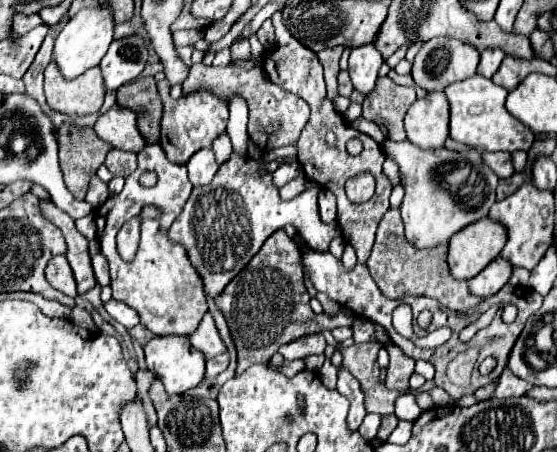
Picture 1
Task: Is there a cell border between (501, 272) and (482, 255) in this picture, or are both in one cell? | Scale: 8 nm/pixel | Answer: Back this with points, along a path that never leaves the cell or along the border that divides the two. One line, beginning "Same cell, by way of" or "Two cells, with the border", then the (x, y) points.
Two cells, with the border (468, 281), (477, 276), (491, 260), (501, 255)

